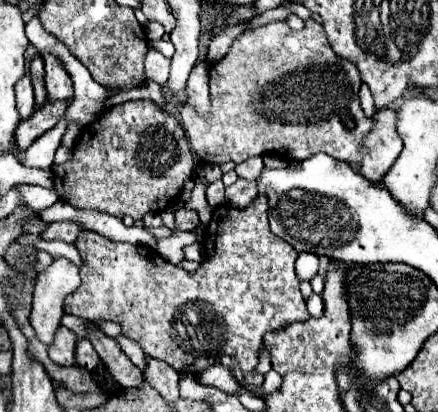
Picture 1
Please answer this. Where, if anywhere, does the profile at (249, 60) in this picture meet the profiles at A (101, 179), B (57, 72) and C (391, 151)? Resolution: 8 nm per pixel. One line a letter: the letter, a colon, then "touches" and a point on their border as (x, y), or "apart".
A: touches (185, 133)
B: apart
C: touches (363, 139)

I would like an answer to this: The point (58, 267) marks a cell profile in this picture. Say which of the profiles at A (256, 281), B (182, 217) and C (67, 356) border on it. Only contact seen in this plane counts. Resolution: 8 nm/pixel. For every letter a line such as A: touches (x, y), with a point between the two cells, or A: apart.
A: touches (71, 291)
B: apart
C: touches (54, 336)

